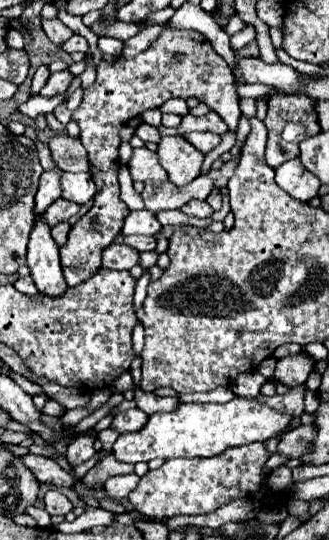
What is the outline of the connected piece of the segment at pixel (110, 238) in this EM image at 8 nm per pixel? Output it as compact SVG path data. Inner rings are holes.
M164 30L160 34L158 40L154 40L150 44L150 48L146 52L142 52L136 58L122 58L118 56L114 62L106 62L102 60L96 68L96 82L92 84L90 90L84 92L82 104L72 112L72 120L80 126L80 140L84 144L84 148L88 150L88 158L92 164L92 176L96 182L96 196L94 196L94 206L90 208L90 212L86 212L70 230L68 234L68 242L64 246L60 246L60 260L62 260L62 272L66 278L68 286L76 286L82 284L86 278L94 276L100 268L100 258L102 258L102 250L112 244L116 240L116 236L122 230L122 220L124 216L130 212L128 206L120 200L120 186L118 186L118 146L120 146L120 128L134 116L140 116L144 110L150 108L160 108L166 100L170 98L190 98L196 96L200 102L208 104L210 110L214 110L226 124L230 132L238 130L238 120L242 116L240 108L238 108L238 94L236 94L236 82L234 82L234 74L230 70L230 66L212 50L210 42L200 34L200 32L186 32L186 30ZM174 54L182 54L182 58L178 62L174 62Z

